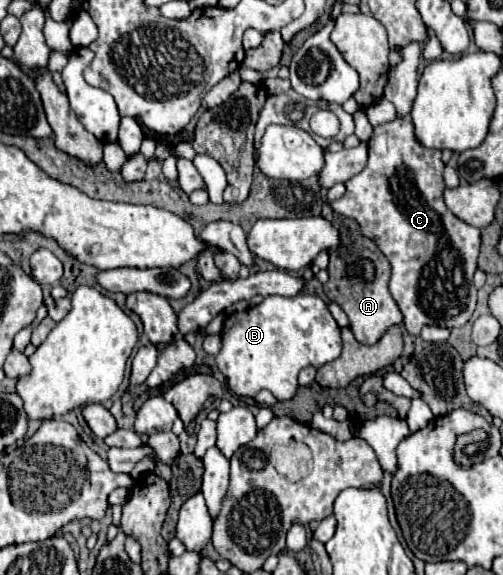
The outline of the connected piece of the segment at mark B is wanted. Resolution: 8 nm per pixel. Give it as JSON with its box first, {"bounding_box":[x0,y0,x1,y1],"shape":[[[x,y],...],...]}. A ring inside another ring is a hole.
{"bounding_box":[216,293,340,401],"shape":[[[308,293],[294,297],[270,295],[260,305],[226,317],[216,365],[232,393],[256,397],[258,391],[268,389],[278,401],[286,401],[296,395],[296,379],[304,367],[312,365],[318,369],[334,361],[340,349],[340,327],[320,297]]]}

